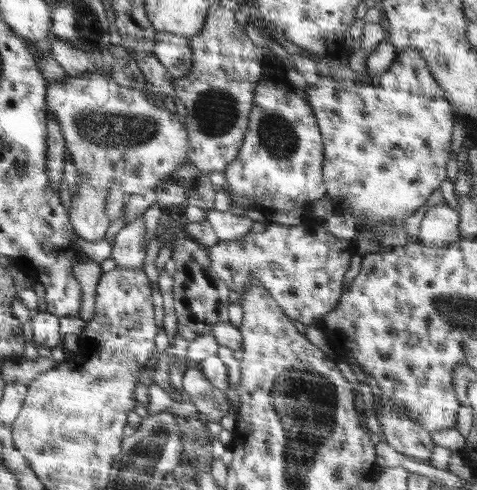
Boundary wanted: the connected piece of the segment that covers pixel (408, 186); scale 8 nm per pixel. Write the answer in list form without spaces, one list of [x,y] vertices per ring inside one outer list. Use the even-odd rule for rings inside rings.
[[[406,47],[399,55],[397,61],[389,66],[389,71],[385,72],[378,80],[362,85],[341,86],[335,82],[335,75],[320,76],[315,86],[308,86],[305,89],[309,97],[309,105],[312,107],[322,140],[324,143],[324,161],[322,176],[326,185],[326,193],[334,203],[345,203],[349,207],[356,209],[354,212],[357,218],[370,226],[378,226],[388,223],[388,221],[400,221],[404,215],[412,215],[421,205],[425,204],[431,194],[440,187],[443,180],[447,177],[447,161],[450,154],[451,132],[455,123],[454,111],[451,103],[445,99],[445,92],[434,81],[429,73],[427,62],[423,59],[421,52],[416,47]]]

